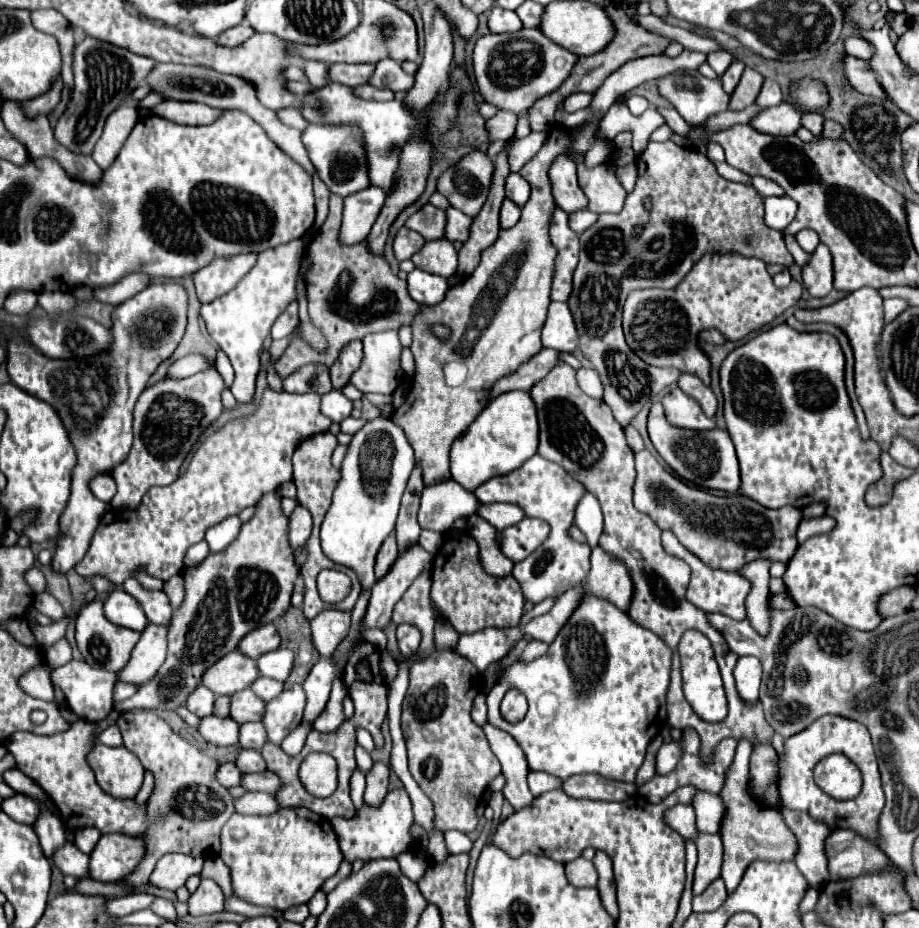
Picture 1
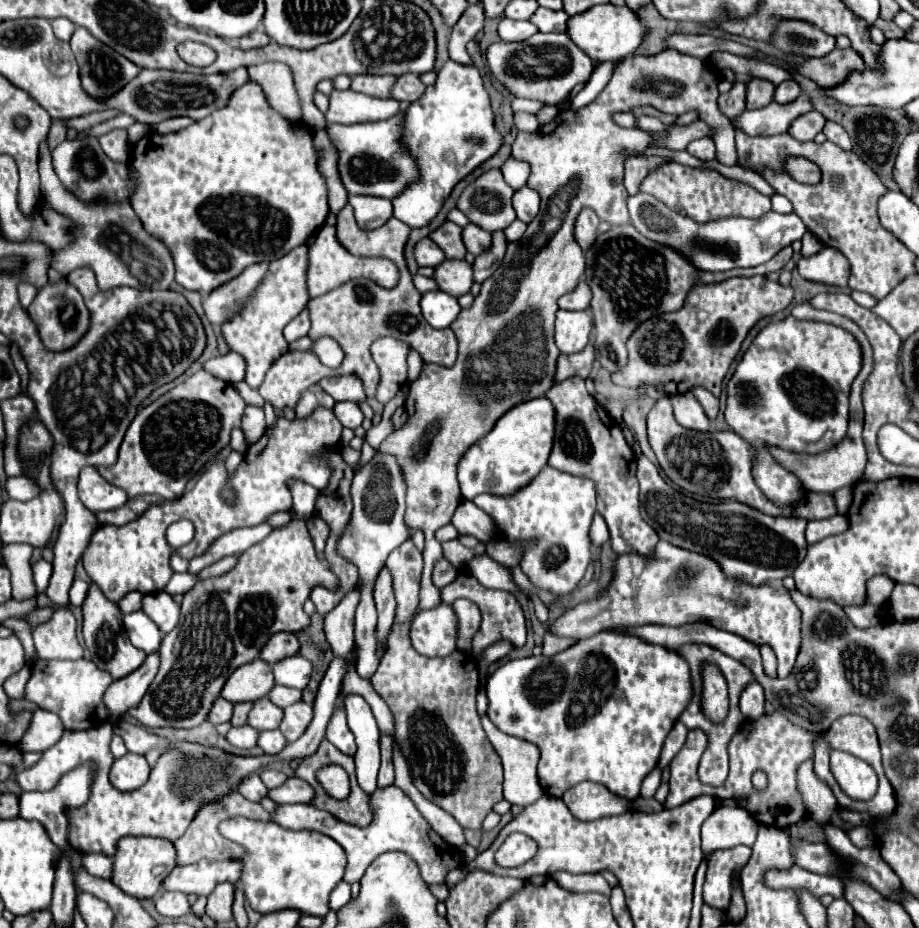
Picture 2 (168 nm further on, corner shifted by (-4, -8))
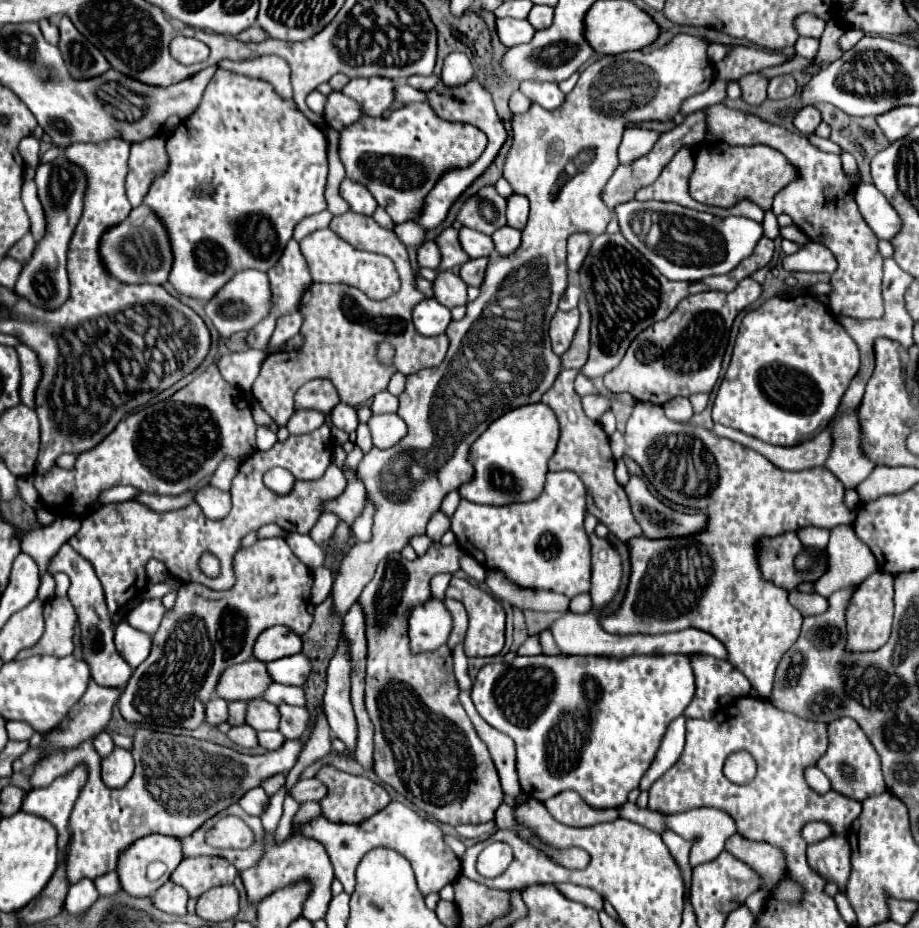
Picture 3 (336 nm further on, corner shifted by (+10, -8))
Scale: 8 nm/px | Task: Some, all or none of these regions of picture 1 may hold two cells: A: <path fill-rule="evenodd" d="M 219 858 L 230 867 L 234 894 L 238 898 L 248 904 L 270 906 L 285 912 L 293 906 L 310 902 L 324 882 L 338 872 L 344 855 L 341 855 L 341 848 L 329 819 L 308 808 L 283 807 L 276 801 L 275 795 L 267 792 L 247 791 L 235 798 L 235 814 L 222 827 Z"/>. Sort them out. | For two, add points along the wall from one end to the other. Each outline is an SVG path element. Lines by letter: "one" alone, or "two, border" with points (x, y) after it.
A: two, border (283, 808), (273, 814), (235, 813)

